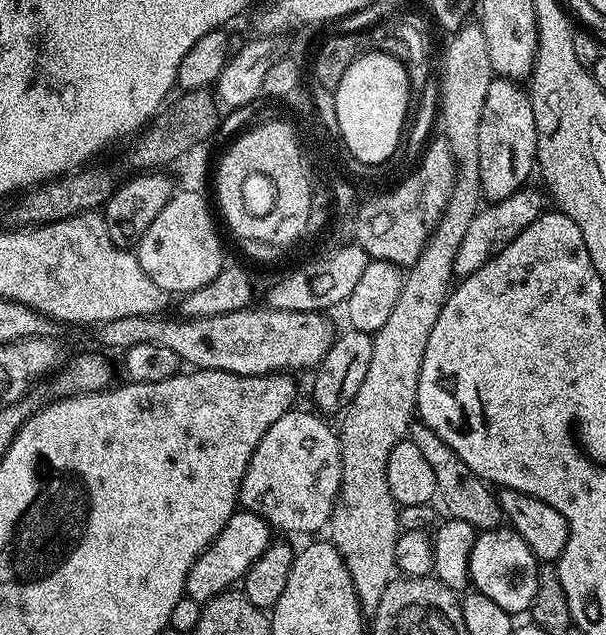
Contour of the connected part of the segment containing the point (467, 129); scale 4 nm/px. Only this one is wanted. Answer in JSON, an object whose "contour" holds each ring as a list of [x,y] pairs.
{"contour":[[[475,20],[468,21],[448,38],[451,39],[448,40],[447,51],[443,54],[443,80],[438,83],[438,113],[441,115],[441,126],[443,122],[442,137],[447,139],[451,155],[455,158],[453,192],[421,256],[417,256],[417,260],[404,273],[401,296],[397,296],[397,305],[389,315],[389,320],[385,320],[385,324],[381,324],[381,328],[373,335],[372,355],[365,380],[362,381],[357,394],[353,396],[346,409],[342,411],[343,423],[337,426],[341,452],[341,484],[331,513],[329,541],[345,560],[345,568],[349,568],[349,580],[353,580],[353,592],[357,592],[359,606],[367,616],[374,616],[377,612],[377,604],[381,602],[381,592],[385,592],[385,588],[397,574],[395,553],[401,533],[401,510],[393,492],[389,492],[387,479],[389,452],[393,452],[393,448],[413,425],[413,419],[417,414],[415,401],[417,384],[421,376],[421,360],[425,360],[425,344],[429,340],[429,332],[433,332],[433,324],[437,324],[437,316],[441,308],[447,302],[447,295],[453,289],[457,248],[461,248],[465,231],[469,228],[469,224],[473,224],[473,216],[481,209],[477,128],[481,128],[481,108],[485,108],[485,92],[489,92],[489,84],[493,77],[489,47],[485,44],[483,27]]]}

